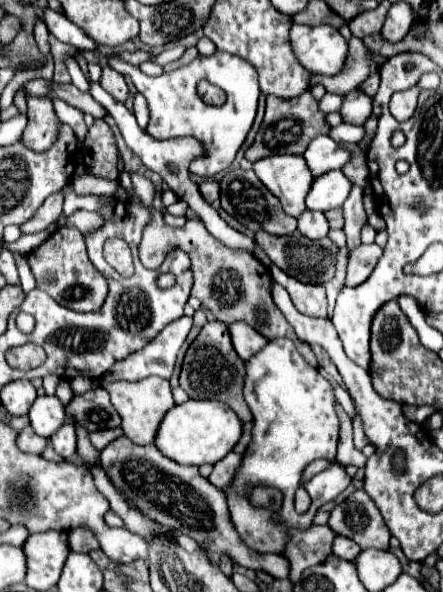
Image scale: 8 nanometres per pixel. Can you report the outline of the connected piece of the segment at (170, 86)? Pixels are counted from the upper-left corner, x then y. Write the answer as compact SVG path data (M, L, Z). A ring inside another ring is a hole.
M216 51L212 57L198 55L190 65L184 65L172 73L162 73L160 77L148 77L138 67L128 65L120 59L106 57L110 67L122 75L128 75L136 89L146 97L150 105L150 123L148 133L156 139L170 139L170 137L194 137L202 143L204 155L190 163L190 173L200 177L214 177L216 173L228 169L244 143L254 117L256 117L256 103L258 103L258 75L250 63L238 59L228 53ZM206 79L220 89L226 91L226 103L222 107L212 107L202 103L196 93L196 83Z

